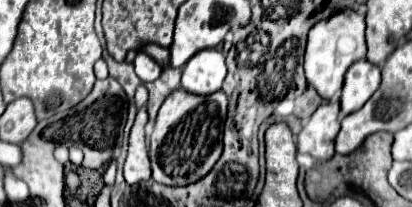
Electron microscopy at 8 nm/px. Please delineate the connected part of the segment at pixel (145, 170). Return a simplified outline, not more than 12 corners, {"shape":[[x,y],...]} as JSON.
{"shape":[[140,108],[130,130],[124,178],[138,184],[150,178],[144,144],[146,108]]}

